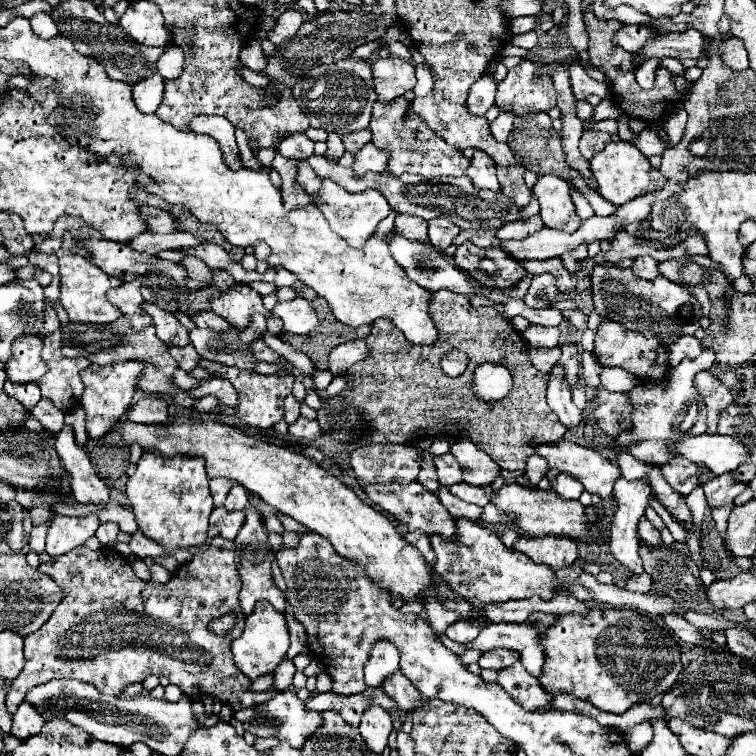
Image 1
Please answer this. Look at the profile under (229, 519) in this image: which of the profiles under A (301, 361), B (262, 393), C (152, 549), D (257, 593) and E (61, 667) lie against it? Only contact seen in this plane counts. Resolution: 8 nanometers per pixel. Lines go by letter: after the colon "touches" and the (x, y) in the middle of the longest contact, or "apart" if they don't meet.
A: apart
B: apart
C: apart
D: touches (242, 525)
E: touches (226, 538)

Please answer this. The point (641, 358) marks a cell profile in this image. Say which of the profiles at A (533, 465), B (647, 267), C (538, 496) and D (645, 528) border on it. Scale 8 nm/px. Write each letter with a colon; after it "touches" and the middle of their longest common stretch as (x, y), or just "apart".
A: apart
B: apart
C: apart
D: apart

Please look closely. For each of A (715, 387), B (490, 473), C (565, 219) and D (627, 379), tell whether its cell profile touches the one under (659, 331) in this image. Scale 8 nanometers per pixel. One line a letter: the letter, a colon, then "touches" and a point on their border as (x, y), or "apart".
A: apart
B: apart
C: apart
D: apart

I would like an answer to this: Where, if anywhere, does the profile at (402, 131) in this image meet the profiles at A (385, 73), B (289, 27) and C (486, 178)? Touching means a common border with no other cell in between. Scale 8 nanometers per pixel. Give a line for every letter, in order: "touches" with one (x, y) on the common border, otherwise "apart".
A: touches (390, 101)
B: apart
C: touches (468, 167)

